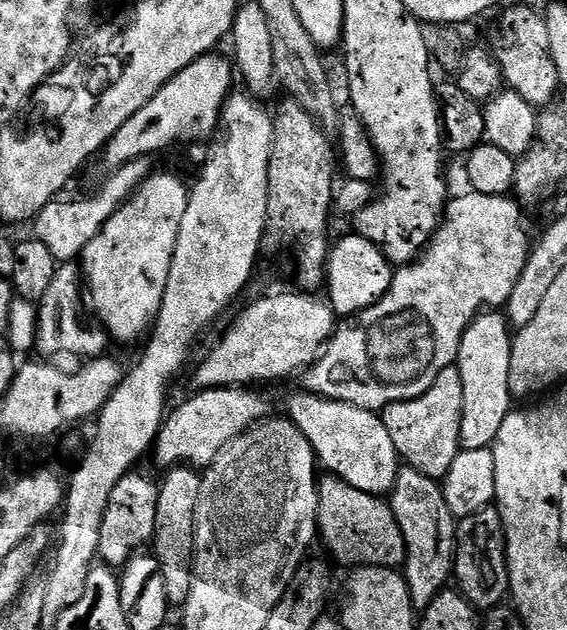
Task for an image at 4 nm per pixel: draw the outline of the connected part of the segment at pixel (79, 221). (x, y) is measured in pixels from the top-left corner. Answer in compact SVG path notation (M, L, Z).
M142 155L132 162L126 163L125 166L114 169L109 174L111 176L107 183L100 188L97 198L67 202L54 200L42 209L35 222L38 230L36 233L50 248L57 263L72 263L82 257L85 246L103 229L105 222L117 212L121 205L127 203L136 189L156 171L157 161L156 155Z

